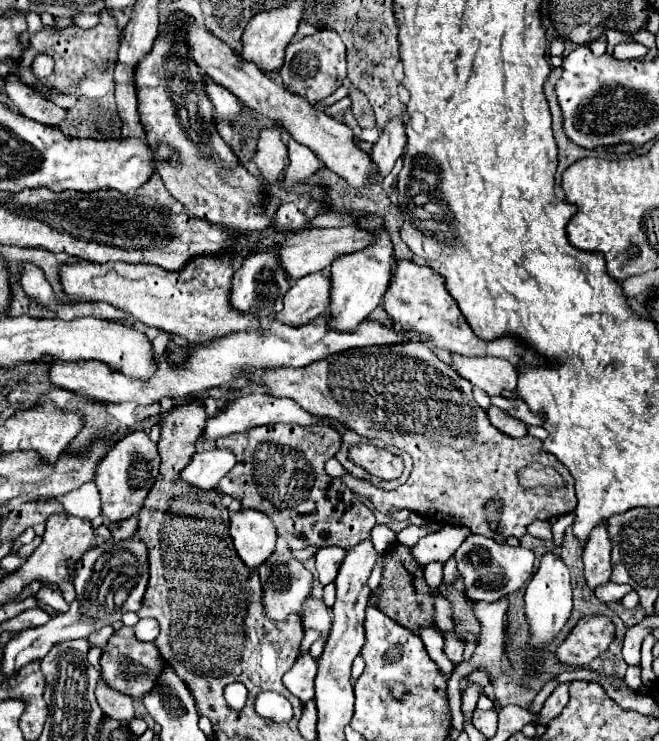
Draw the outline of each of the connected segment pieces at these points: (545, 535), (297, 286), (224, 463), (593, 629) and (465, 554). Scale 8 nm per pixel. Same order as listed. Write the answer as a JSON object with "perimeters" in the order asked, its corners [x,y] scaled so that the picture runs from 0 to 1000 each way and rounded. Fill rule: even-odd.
{"perimeters":[[[[813,702],[800,711],[800,718],[819,727],[838,729],[836,709],[833,703]]],[[[487,367],[448,378],[429,402],[429,418],[417,424],[417,432],[448,443],[463,440],[469,432],[496,421],[499,391],[502,378]]],[[[317,607],[293,613],[290,623],[275,634],[275,648],[299,661],[323,661],[332,648],[357,629],[357,615],[347,607]]],[[[885,831],[845,874],[845,888],[857,899],[885,901],[912,885],[933,861],[933,842],[921,831]]],[[[712,721],[697,742],[690,745],[697,775],[706,783],[706,799],[715,810],[733,810],[733,812],[754,812],[775,799],[788,796],[809,772],[809,745],[794,737],[772,737],[772,734],[754,734],[745,726]]]]}

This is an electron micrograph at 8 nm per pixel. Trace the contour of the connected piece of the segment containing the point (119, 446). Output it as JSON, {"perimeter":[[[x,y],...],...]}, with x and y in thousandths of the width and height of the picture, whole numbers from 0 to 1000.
{"perimeter":[[[220,580],[193,583],[184,594],[171,596],[171,602],[162,607],[162,613],[153,618],[147,629],[147,645],[144,645],[156,677],[156,694],[168,704],[190,702],[214,688],[226,661],[238,648],[241,626],[244,626],[244,615],[238,599],[226,591]]]}

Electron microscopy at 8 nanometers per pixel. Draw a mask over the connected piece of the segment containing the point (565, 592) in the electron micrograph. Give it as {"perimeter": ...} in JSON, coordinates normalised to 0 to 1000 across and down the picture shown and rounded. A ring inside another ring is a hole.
{"perimeter":[[[833,742],[824,748],[821,753],[821,764],[812,772],[812,777],[806,780],[806,785],[800,788],[797,796],[797,829],[800,829],[800,839],[806,845],[806,872],[821,872],[830,869],[833,864],[839,864],[845,858],[845,853],[854,848],[854,842],[860,839],[869,812],[866,812],[866,783],[863,783],[863,767],[854,758],[854,753]]]}

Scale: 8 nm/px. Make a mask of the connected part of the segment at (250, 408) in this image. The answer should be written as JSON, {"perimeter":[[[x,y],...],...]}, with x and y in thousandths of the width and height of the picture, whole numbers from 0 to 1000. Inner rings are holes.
{"perimeter":[[[381,532],[372,537],[357,537],[354,543],[347,543],[347,548],[341,548],[338,553],[332,553],[329,559],[314,564],[314,575],[308,580],[308,591],[311,594],[332,594],[351,586],[363,586],[363,583],[375,583],[378,578],[387,575],[399,575],[399,572],[420,572],[420,570],[436,570],[436,572],[457,572],[457,575],[469,575],[469,572],[502,572],[499,564],[481,564],[472,561],[469,556],[463,556],[460,551],[454,551],[451,543],[439,540],[439,537],[417,537],[411,532]]]}

